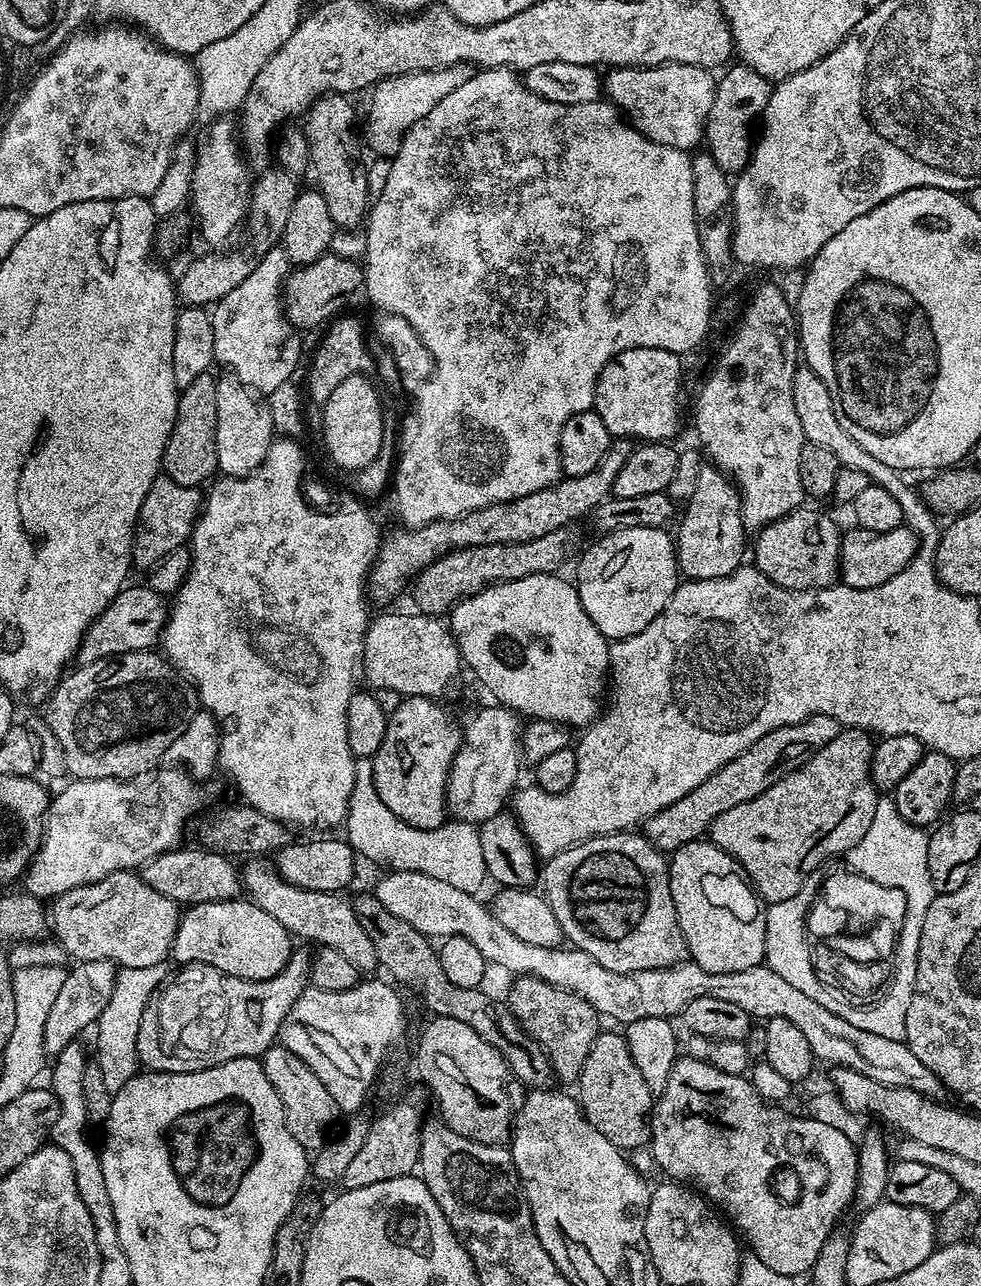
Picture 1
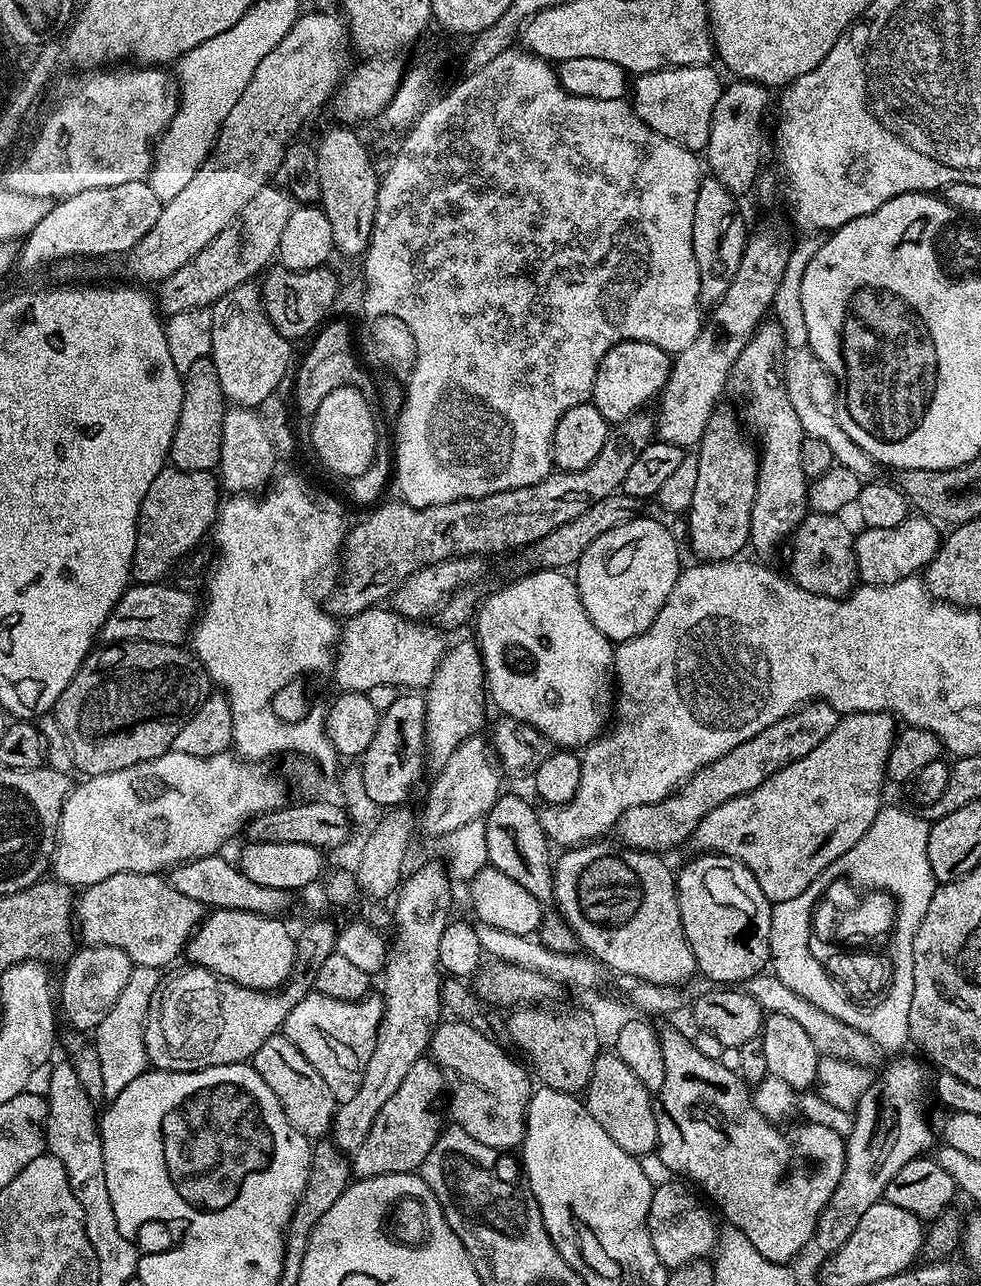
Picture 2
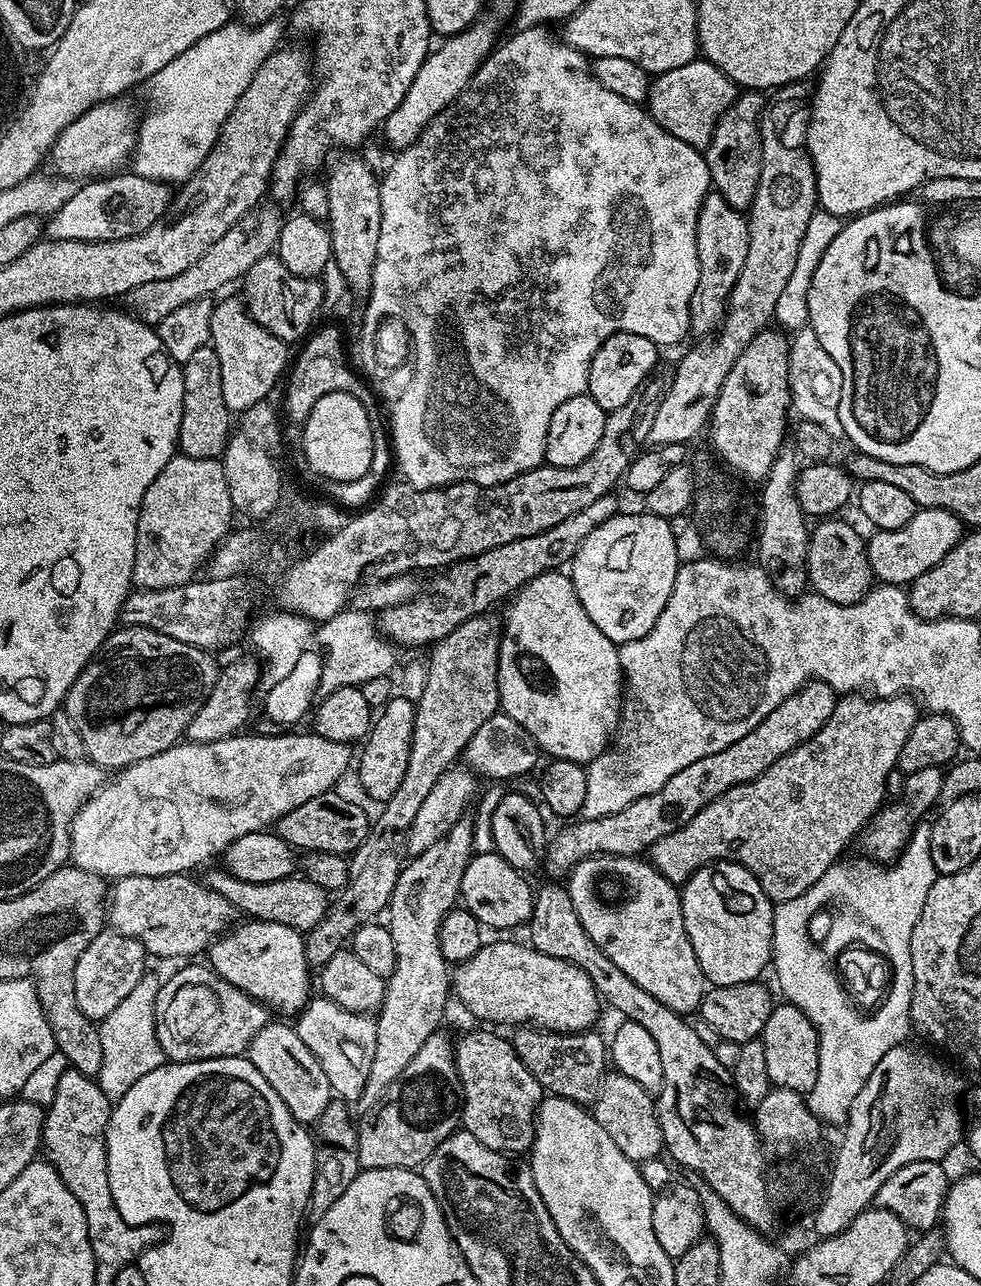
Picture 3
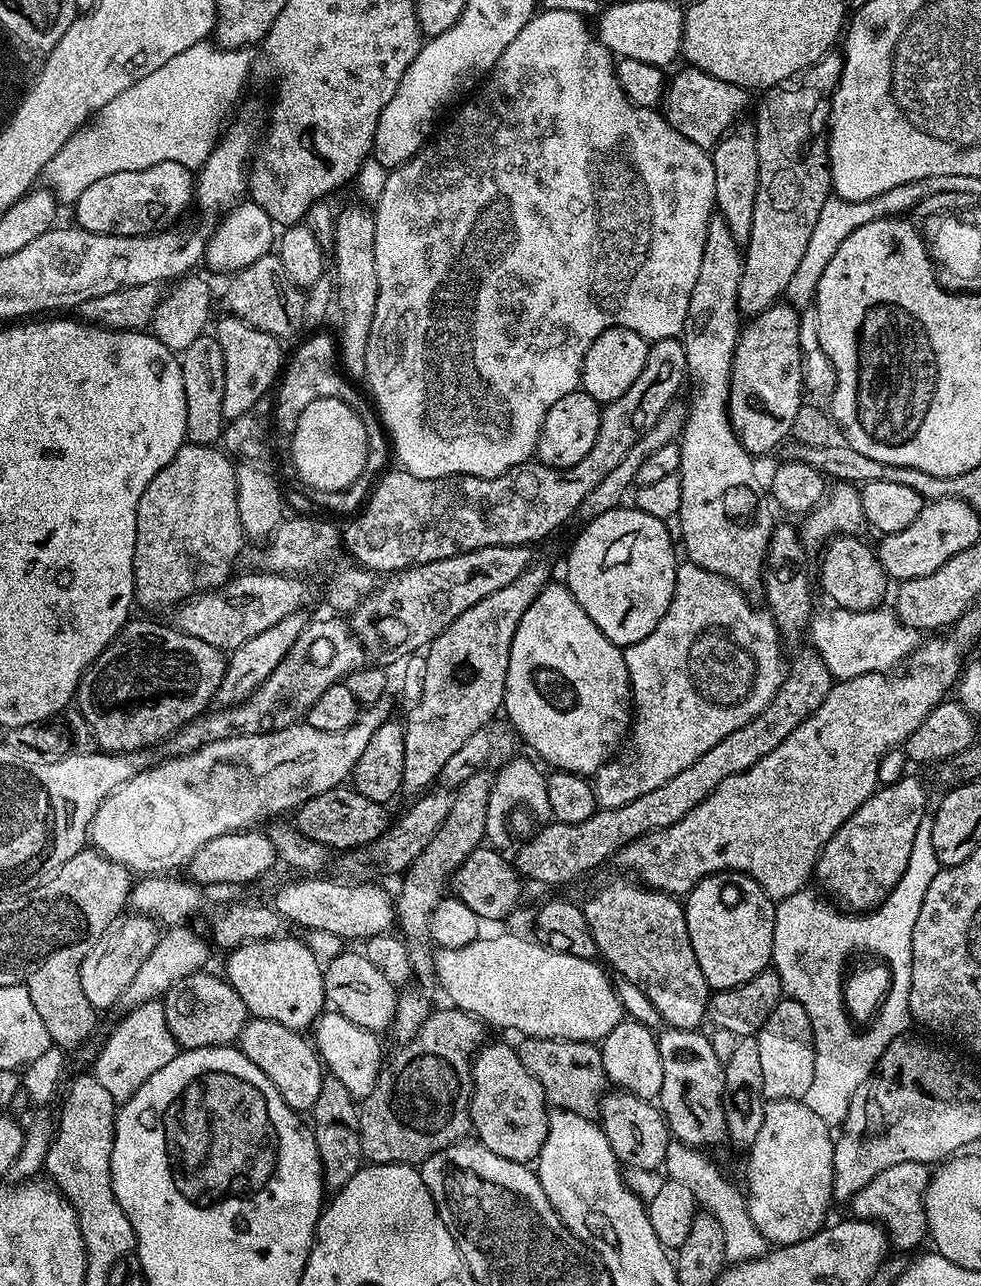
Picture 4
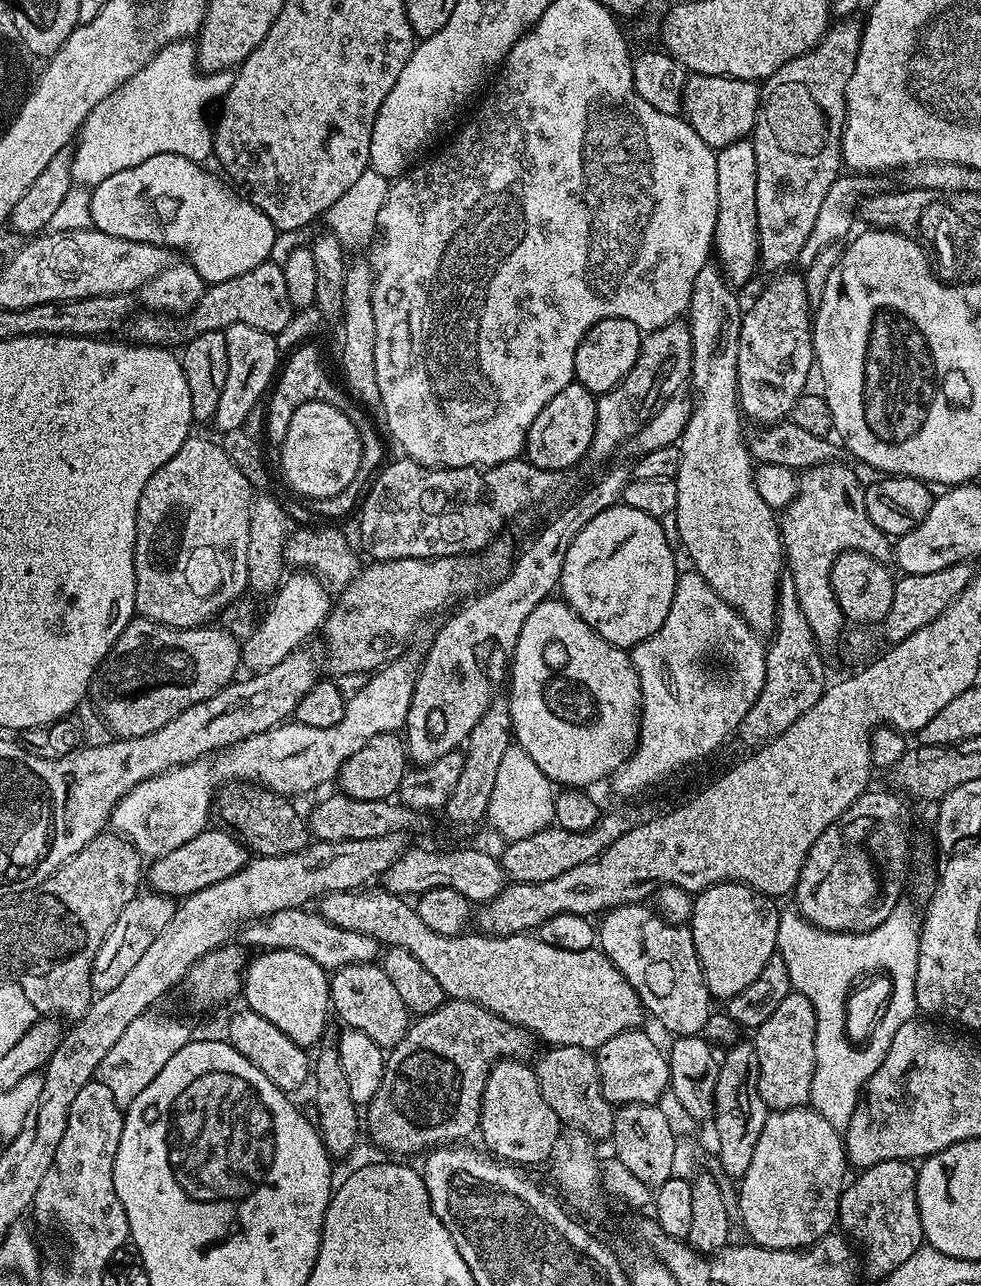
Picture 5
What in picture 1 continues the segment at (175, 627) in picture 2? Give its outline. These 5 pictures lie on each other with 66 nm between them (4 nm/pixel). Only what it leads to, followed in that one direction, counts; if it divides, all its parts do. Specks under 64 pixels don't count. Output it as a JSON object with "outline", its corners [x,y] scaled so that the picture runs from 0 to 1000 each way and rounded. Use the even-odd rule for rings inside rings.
{"outline":[[[123,457],[116,468],[112,468],[112,471],[108,471],[108,474],[104,474],[104,477],[100,477],[98,483],[88,490],[75,511],[76,516],[95,516],[129,507],[149,507],[158,505],[167,494],[167,485],[171,482],[172,475],[168,464],[155,457]]]}

